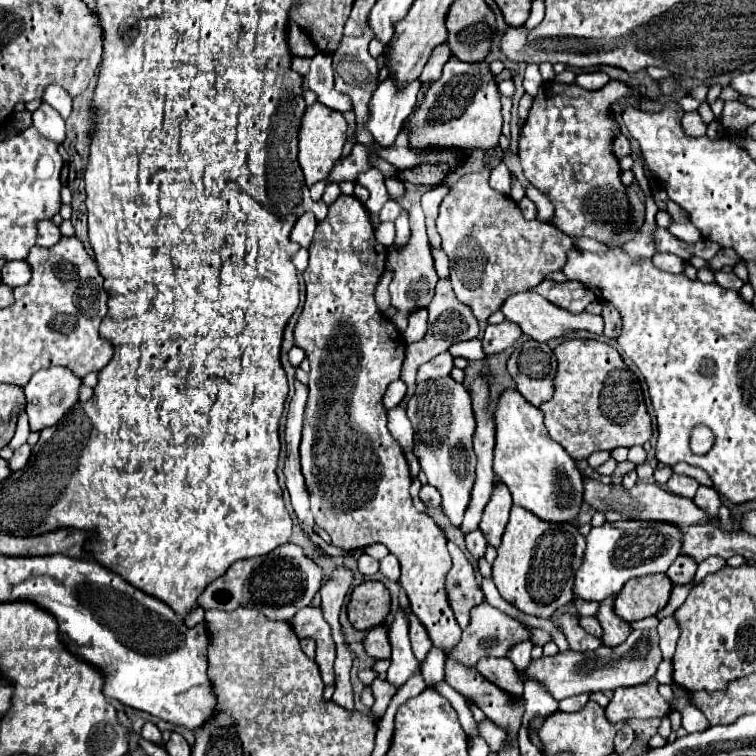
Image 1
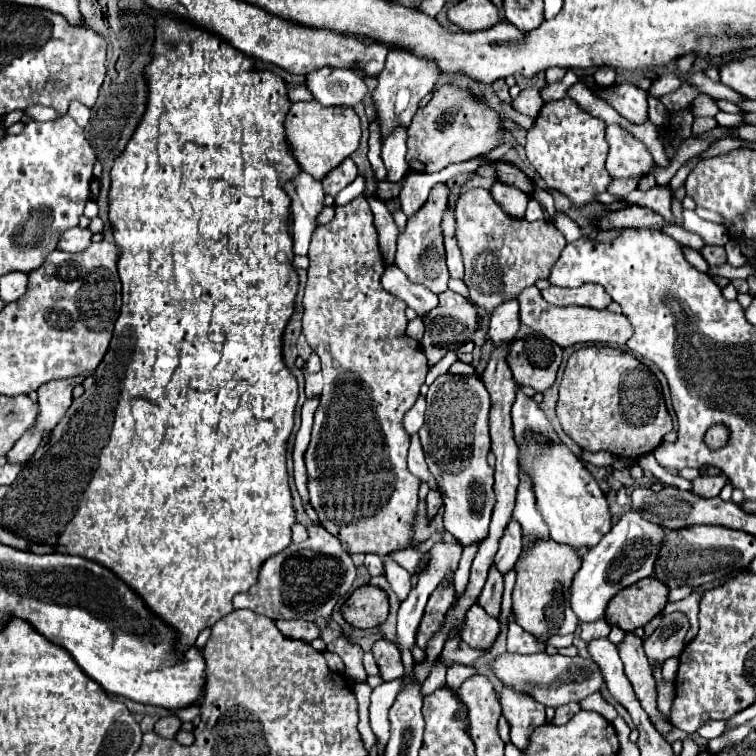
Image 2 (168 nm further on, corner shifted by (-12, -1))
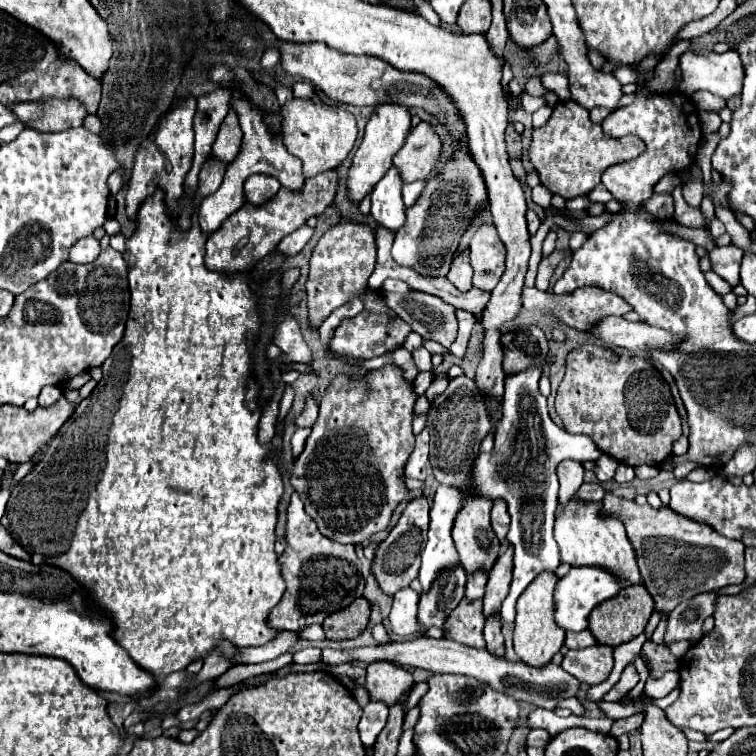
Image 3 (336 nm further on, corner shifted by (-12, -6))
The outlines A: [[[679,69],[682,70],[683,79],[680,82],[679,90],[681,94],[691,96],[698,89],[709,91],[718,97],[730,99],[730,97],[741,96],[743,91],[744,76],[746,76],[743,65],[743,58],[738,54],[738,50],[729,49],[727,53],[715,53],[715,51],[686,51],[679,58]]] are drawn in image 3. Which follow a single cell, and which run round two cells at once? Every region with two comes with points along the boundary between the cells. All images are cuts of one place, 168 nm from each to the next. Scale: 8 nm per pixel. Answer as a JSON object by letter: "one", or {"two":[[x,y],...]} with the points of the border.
{"A":"one"}

